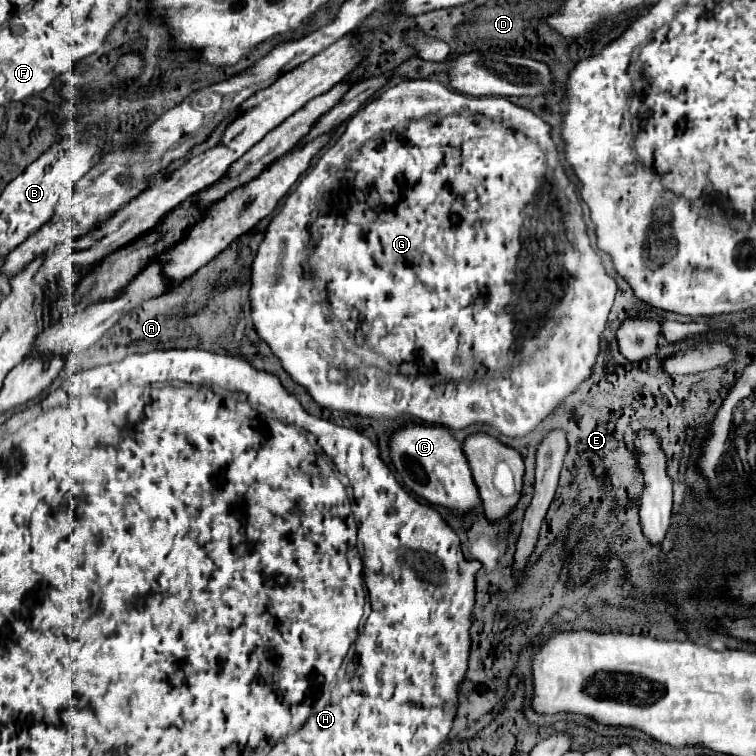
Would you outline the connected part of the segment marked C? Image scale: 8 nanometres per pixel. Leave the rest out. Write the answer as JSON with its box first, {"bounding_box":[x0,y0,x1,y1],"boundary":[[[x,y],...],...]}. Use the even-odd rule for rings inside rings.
{"bounding_box":[388,423,480,511],"boundary":[[[406,423],[404,427],[396,429],[390,435],[388,447],[390,447],[392,465],[396,467],[404,485],[424,501],[460,511],[470,511],[476,505],[480,505],[480,495],[472,481],[472,473],[466,463],[464,451],[448,429]]]}

